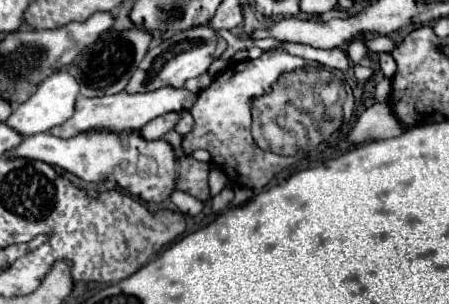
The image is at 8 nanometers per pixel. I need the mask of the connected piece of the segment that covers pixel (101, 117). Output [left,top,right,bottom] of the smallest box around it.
[49,87,197,137]

